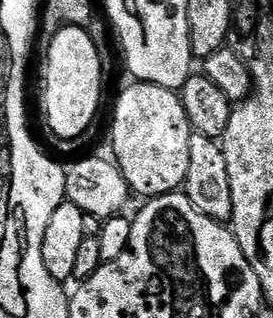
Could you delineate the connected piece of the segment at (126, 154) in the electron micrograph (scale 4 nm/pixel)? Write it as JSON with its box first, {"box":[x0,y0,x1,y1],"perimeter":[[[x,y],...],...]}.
{"box":[113,83,194,199],"perimeter":[[[129,83],[121,93],[117,106],[113,109],[113,153],[115,164],[125,177],[134,194],[142,193],[142,198],[152,199],[165,193],[180,190],[187,179],[187,163],[191,160],[191,139],[194,131],[189,125],[187,111],[183,111],[180,96],[174,90],[158,85]]]}

